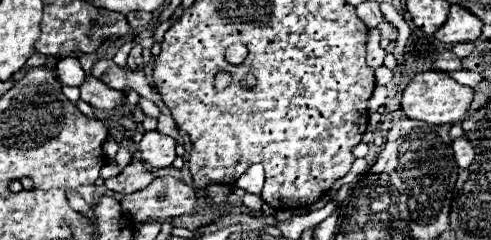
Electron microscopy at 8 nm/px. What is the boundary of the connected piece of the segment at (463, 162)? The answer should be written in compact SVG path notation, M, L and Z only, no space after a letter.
M466 138L452 140L452 150L454 150L454 158L456 158L456 162L458 162L460 168L466 168L472 162L472 158L474 158L472 144Z

